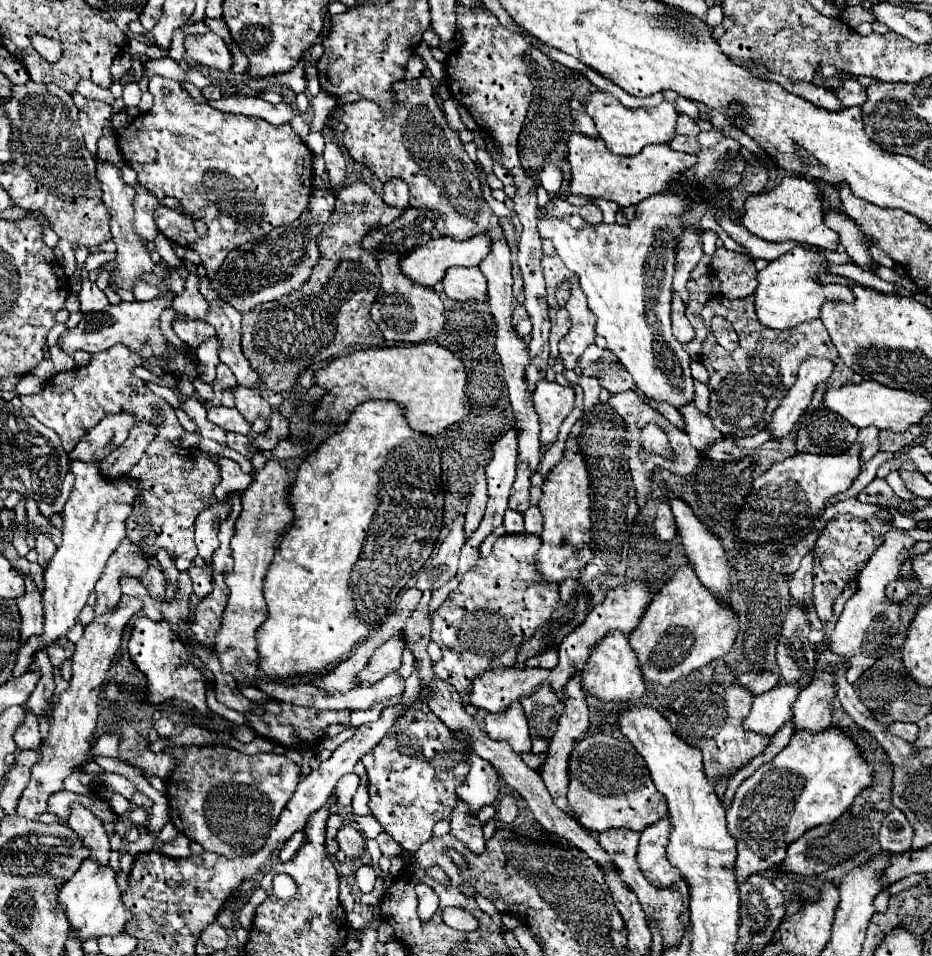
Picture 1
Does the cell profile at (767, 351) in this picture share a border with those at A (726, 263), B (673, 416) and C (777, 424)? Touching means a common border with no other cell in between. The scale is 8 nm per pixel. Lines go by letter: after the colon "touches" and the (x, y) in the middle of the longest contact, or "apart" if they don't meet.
A: touches (736, 297)
B: apart
C: touches (795, 381)

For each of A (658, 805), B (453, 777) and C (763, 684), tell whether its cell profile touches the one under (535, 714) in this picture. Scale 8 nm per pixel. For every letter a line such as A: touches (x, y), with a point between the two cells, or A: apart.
A: apart
B: apart
C: apart

